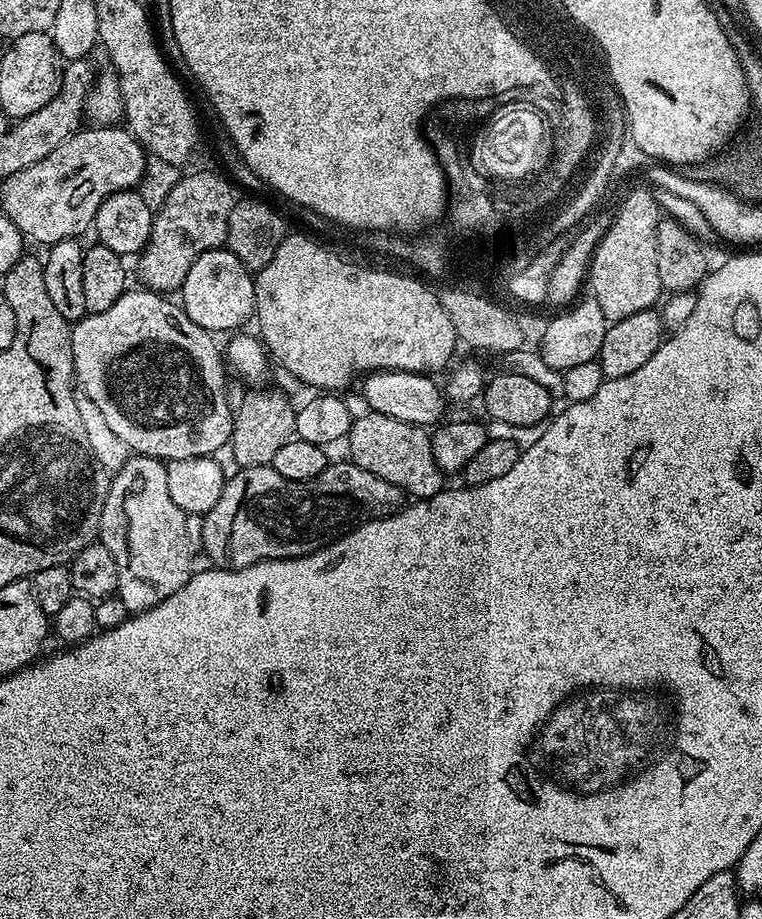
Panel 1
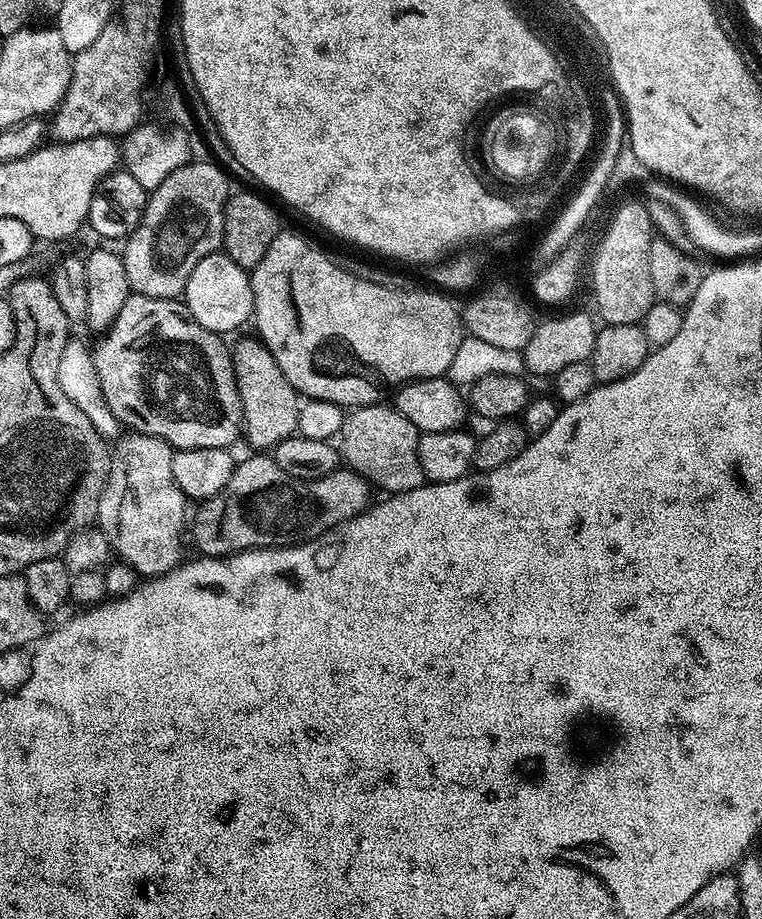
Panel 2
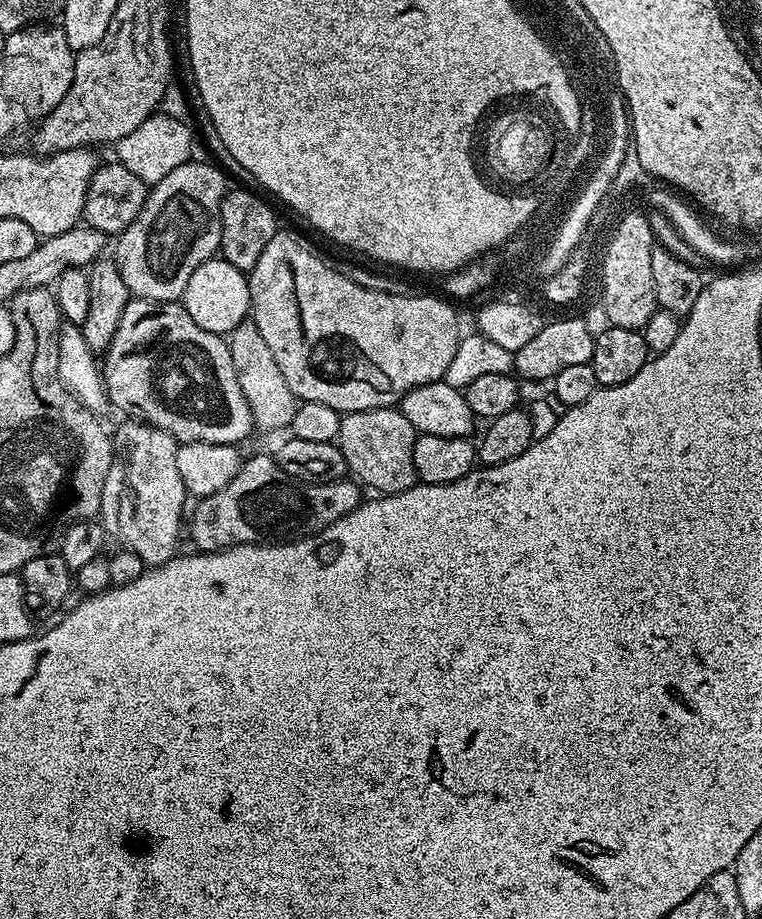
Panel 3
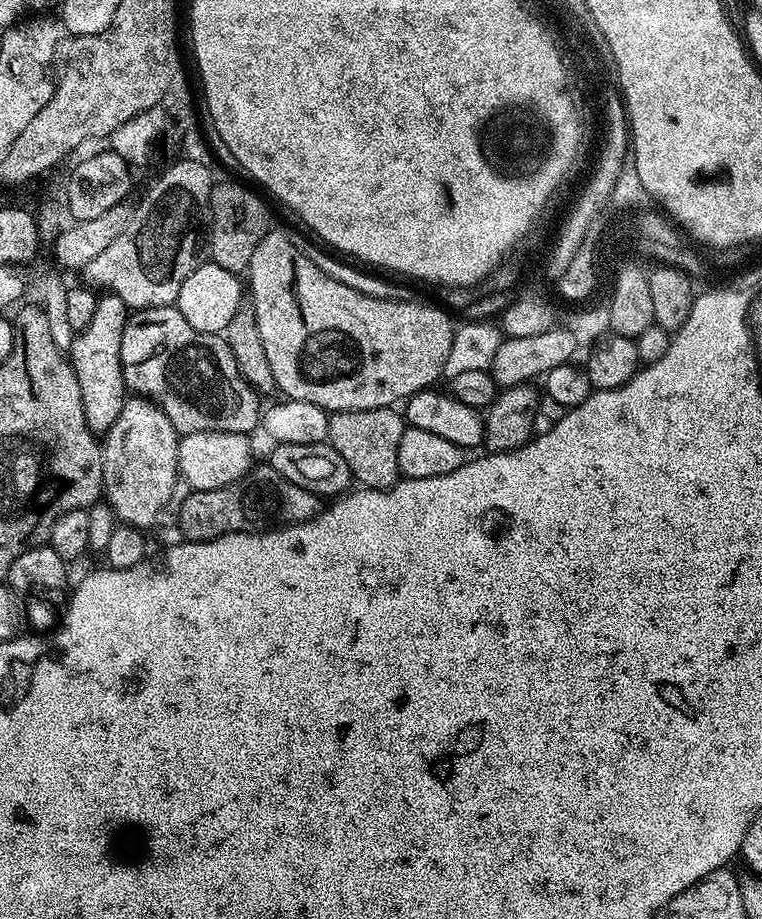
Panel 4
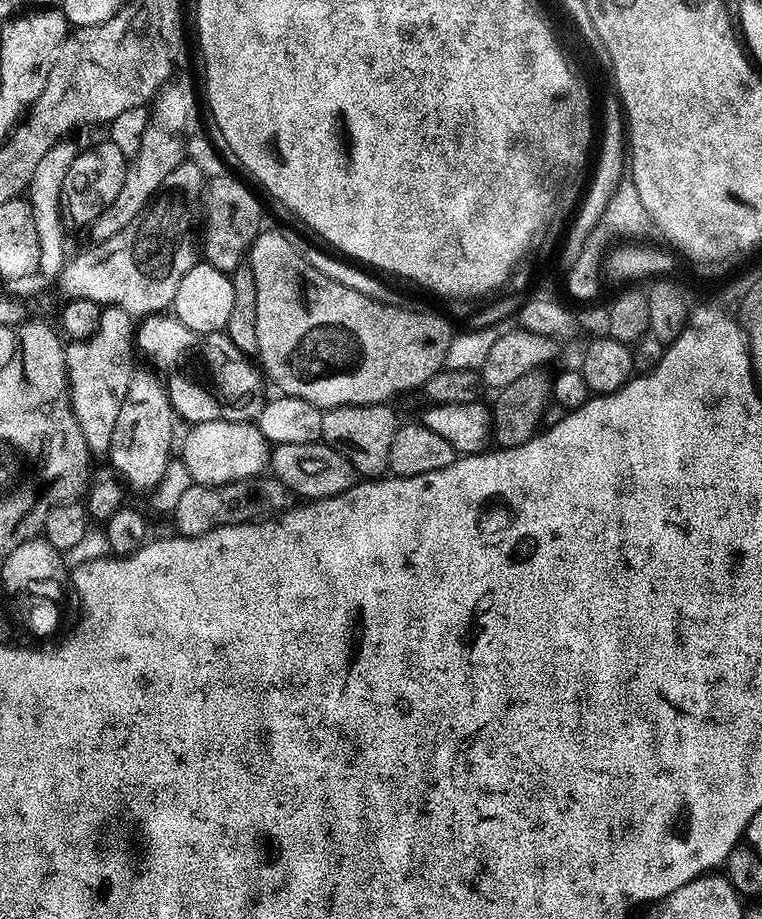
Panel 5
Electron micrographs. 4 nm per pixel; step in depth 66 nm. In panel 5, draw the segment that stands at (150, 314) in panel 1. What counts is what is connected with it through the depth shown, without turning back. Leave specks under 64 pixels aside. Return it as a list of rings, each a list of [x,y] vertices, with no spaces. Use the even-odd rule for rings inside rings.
[[[153,314],[139,321],[134,332],[134,344],[148,360],[164,371],[162,383],[177,417],[189,425],[202,422],[232,421],[235,424],[257,421],[266,406],[262,396],[259,371],[247,361],[245,353],[237,350],[227,333],[205,332],[196,348],[184,348],[186,329],[172,314]]]

